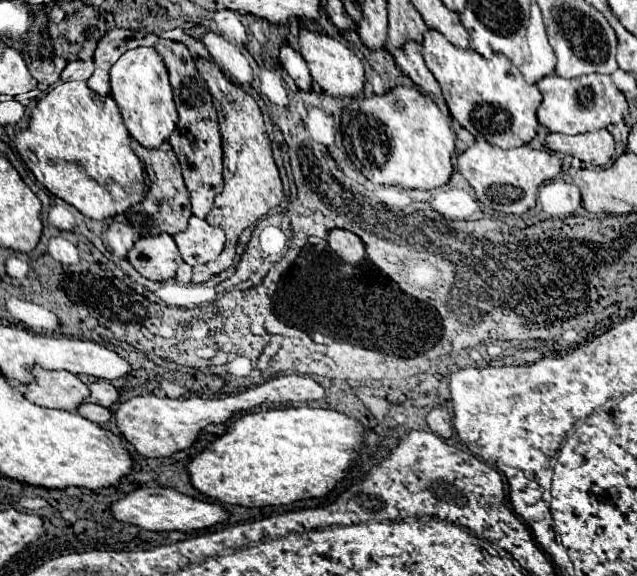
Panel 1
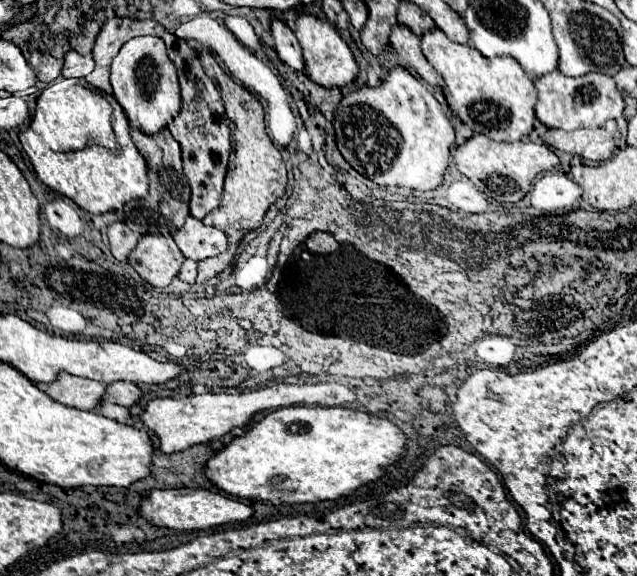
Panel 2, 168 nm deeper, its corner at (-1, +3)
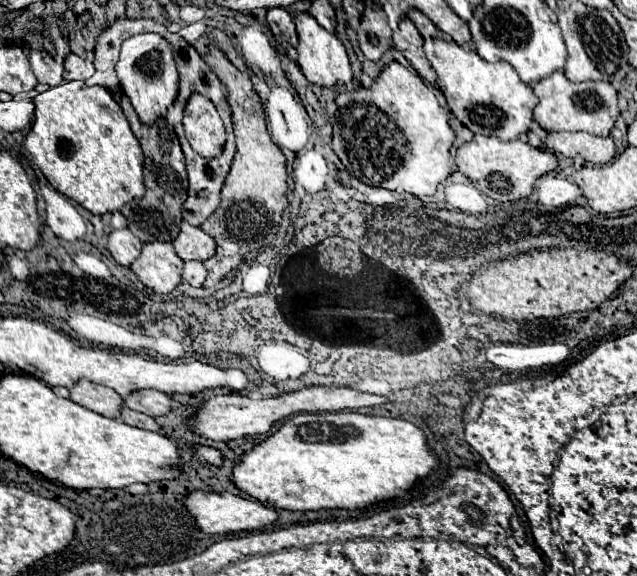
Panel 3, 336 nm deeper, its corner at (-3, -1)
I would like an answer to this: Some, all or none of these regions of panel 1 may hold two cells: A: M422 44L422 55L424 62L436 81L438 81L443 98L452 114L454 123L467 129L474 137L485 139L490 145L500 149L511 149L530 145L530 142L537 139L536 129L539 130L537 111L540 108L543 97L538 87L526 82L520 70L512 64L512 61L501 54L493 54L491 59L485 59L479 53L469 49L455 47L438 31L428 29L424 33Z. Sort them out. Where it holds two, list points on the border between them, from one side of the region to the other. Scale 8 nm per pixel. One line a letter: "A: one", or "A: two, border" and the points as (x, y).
A: one

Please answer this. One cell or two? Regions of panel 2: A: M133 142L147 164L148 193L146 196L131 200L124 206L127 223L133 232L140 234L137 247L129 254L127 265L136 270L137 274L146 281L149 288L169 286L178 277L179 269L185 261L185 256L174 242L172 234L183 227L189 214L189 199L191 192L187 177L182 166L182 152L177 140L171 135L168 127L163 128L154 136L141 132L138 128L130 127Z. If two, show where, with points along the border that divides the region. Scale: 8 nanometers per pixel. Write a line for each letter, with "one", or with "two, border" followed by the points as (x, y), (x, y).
A: two, border (140, 235), (146, 233), (171, 235)

